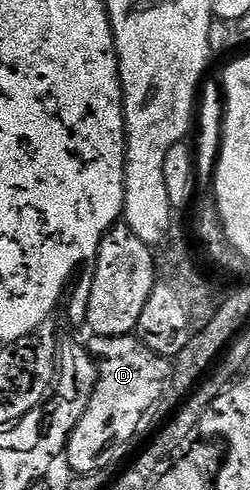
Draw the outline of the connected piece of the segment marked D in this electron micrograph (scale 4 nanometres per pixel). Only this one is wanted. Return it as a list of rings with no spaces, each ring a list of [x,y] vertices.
[[[90,336],[88,340],[88,351],[97,362],[97,382],[87,403],[87,411],[83,411],[75,431],[71,431],[65,444],[63,461],[73,468],[74,474],[108,470],[117,452],[132,437],[138,436],[139,419],[143,419],[159,395],[165,393],[171,372],[170,362],[157,353],[150,353],[149,348],[136,336]]]

